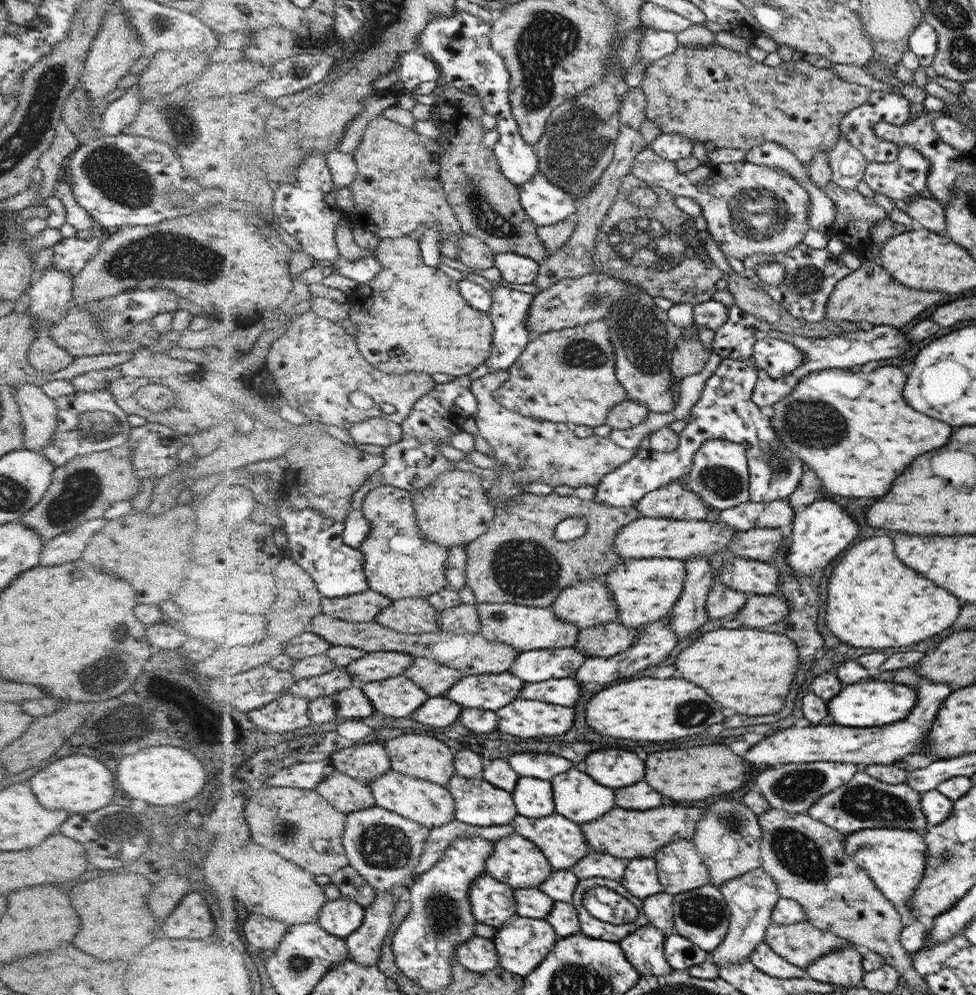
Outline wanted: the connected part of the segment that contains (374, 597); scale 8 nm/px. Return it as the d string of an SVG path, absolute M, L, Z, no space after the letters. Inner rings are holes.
M373 589L344 598L324 598L324 613L354 623L377 621L386 608L394 604L392 598Z

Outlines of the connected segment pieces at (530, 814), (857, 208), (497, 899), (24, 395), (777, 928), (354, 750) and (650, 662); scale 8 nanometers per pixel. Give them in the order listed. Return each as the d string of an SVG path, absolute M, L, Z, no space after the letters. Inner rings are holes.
M521 777L511 792L518 814L526 818L544 818L555 812L551 781Z
M828 183L822 190L826 193L828 198L834 201L837 208L837 213L834 222L831 226L824 230L830 239L836 237L842 241L846 251L849 251L857 256L864 256L866 251L872 249L873 241L870 239L870 227L879 220L888 217L887 212L878 206L872 197L864 197L858 193L856 188L852 190L845 190L845 188L838 187L836 183Z
M485 872L470 885L471 907L477 922L498 929L518 916L515 890Z
M32 383L17 384L14 399L21 412L23 447L40 453L57 429L57 401Z
M807 920L796 924L776 924L772 921L765 933L765 943L782 958L805 970L825 954L849 946L845 938L820 930Z
M375 741L358 742L352 747L342 748L333 754L332 759L340 771L365 782L393 770L387 745Z
M669 615L661 621L640 628L636 632L637 636L632 640L632 645L624 653L609 658L588 657L585 664L571 677L575 678L577 682L581 682L582 685L587 682L606 684L606 682L612 682L612 680L627 680L629 676L636 674L636 672L656 668L656 665L664 661L679 642L678 636L666 624L668 618Z

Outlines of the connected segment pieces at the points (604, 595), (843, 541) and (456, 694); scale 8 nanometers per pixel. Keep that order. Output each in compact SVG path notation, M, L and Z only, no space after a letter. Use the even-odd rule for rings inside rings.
M605 575L566 587L551 608L560 621L572 623L578 629L590 629L618 618L618 606L606 587Z
M816 499L812 504L796 511L792 522L792 539L787 547L787 563L795 576L812 576L818 568L824 568L836 554L840 554L848 544L856 538L858 524L848 516L846 510L840 508L836 499Z
M509 671L468 675L446 694L467 708L497 711L518 698L525 682Z

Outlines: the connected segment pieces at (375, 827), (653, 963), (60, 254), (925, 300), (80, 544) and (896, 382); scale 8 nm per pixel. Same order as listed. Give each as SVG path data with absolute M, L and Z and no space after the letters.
M377 804L349 814L345 847L351 865L360 871L377 892L398 891L406 889L410 878L415 876L432 833L430 827Z
M646 924L620 942L621 949L641 976L664 976L673 972L665 957L667 934L658 927Z
M62 237L53 247L53 266L67 276L76 276L81 269L96 257L103 238L92 237L91 240L82 240L78 237Z
M863 260L861 267L851 271L839 280L830 293L826 303L825 319L828 321L850 321L864 326L885 324L894 328L904 328L916 316L926 312L930 306L938 304L944 298L944 292L916 290L897 282L892 274L879 262Z
M104 517L92 518L70 532L58 534L52 540L45 541L39 564L56 566L79 560L94 534L98 534L106 523Z
M882 366L874 372L862 374L860 370L824 369L808 374L798 381L796 390L772 405L772 425L782 444L804 462L804 470L812 470L822 487L835 496L870 498L884 496L894 478L920 454L942 448L952 434L952 428L944 422L928 418L912 410L902 398L902 386L906 374L894 366Z

